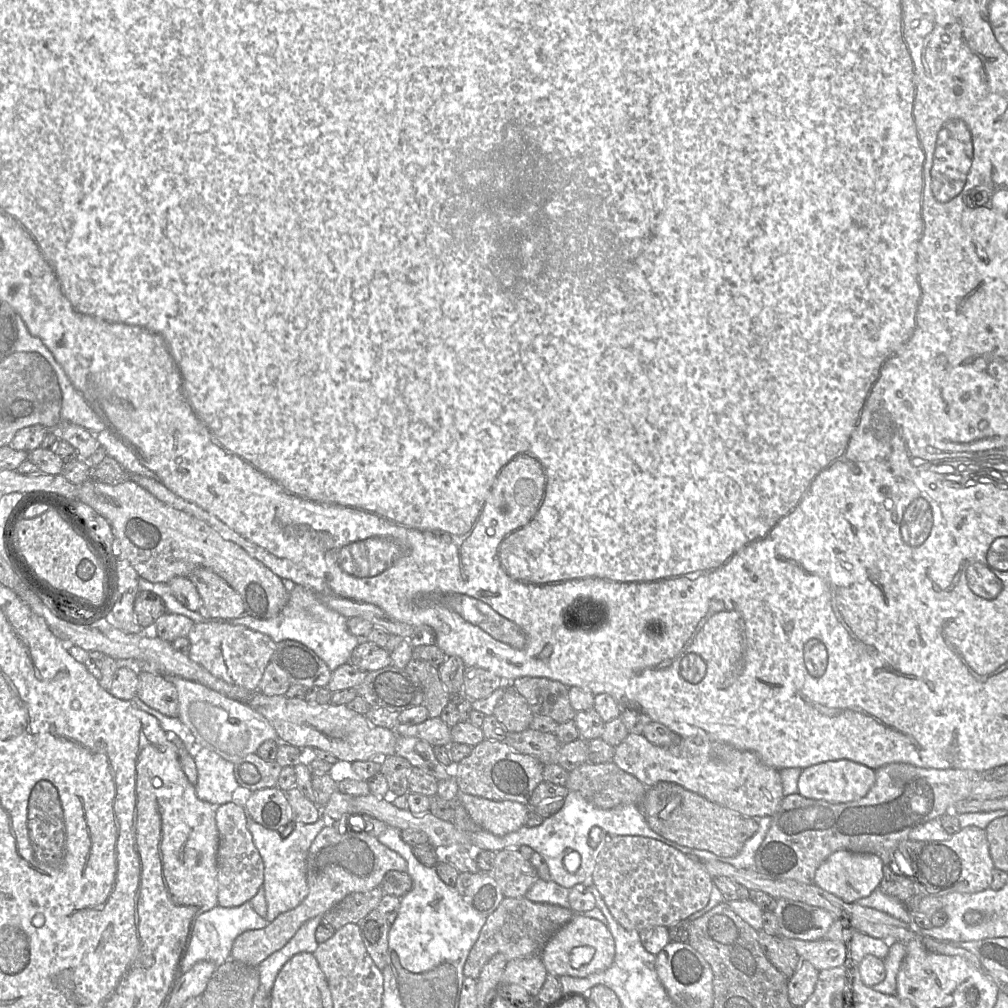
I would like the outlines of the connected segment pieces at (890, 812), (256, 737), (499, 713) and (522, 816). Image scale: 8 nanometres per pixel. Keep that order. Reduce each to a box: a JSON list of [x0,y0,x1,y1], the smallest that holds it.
[[755,762,986,884],[168,676,282,764],[493,685,534,733],[457,793,529,836]]

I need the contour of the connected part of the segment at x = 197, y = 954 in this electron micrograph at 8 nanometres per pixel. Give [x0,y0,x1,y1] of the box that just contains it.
[179,902,268,974]

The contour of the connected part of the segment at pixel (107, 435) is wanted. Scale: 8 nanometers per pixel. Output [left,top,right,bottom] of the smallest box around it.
[95,428,156,479]

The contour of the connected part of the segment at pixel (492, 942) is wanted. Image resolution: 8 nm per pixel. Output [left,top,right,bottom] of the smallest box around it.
[463,897,574,979]

